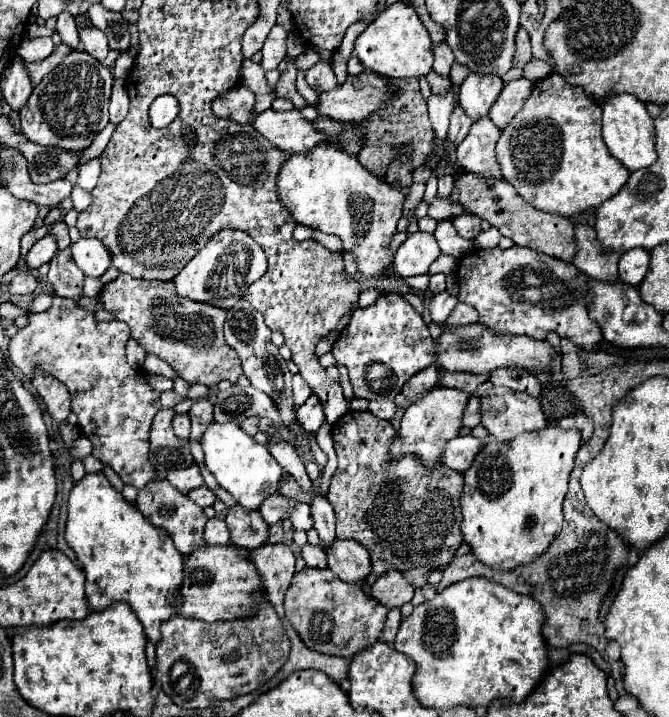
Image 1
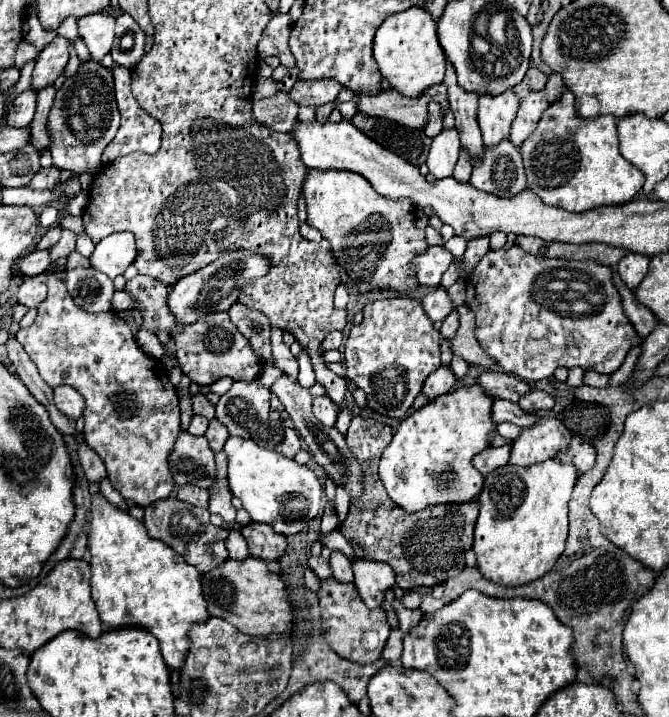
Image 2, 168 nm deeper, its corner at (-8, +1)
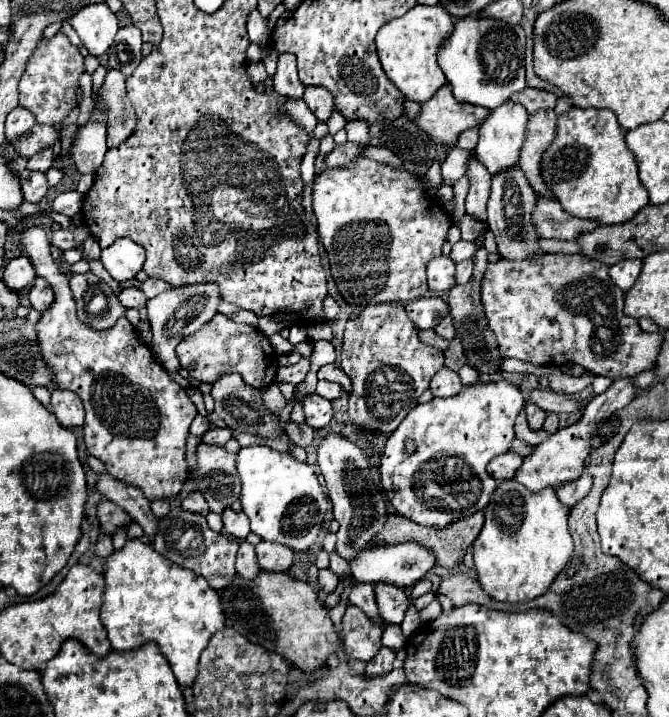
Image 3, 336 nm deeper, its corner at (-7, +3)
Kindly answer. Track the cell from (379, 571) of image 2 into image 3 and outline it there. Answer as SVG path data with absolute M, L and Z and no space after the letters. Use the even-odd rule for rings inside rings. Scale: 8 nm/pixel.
M374 584L376 590L376 602L378 602L378 610L380 616L388 622L388 624L402 624L404 614L410 606L410 600L406 596L406 592L398 586L390 586L390 584Z

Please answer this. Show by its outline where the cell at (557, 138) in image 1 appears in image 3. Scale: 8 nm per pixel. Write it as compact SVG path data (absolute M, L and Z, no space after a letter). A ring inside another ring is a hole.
M574 108L560 116L556 140L542 160L542 172L562 208L576 218L620 224L632 220L648 204L648 190L638 178L636 156L626 146L624 130L610 110Z

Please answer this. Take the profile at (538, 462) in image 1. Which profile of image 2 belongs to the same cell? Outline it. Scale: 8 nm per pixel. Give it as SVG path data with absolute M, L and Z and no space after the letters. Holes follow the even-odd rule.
M549 458L549 462L539 462L535 466L499 466L485 476L485 486L477 498L479 518L475 524L473 552L477 554L477 566L481 574L503 586L519 586L537 580L549 572L555 560L565 550L567 540L567 504L571 500L571 490L577 480L577 470L573 464L563 464L559 458Z

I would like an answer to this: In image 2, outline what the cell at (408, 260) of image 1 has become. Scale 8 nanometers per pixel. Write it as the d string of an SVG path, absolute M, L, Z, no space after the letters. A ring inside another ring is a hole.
M429 246L425 254L415 256L411 260L411 270L415 272L415 278L423 286L439 286L443 272L453 262L451 252L445 246Z

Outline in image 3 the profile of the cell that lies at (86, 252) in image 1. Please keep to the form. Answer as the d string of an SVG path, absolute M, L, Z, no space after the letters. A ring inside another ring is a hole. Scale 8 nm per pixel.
M118 238L110 248L102 250L102 264L116 282L136 278L146 260L144 248L128 238Z

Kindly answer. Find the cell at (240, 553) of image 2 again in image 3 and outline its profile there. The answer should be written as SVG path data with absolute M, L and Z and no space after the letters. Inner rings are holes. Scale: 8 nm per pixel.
M240 542L240 550L238 550L238 556L236 556L236 572L244 580L254 580L258 570L260 570L260 566L258 566L258 560L256 560L254 546L248 544L248 542Z

